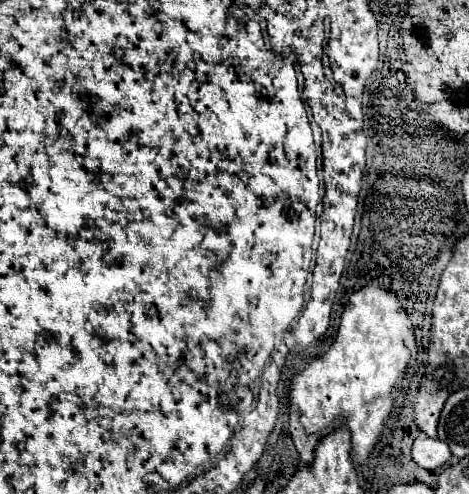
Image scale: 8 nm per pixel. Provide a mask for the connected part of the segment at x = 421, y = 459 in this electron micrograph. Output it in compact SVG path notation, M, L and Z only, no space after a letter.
M425 435L415 439L411 453L413 453L413 461L419 467L429 469L429 471L441 467L451 457L451 451L449 451L445 441L441 441L441 439L429 439Z

